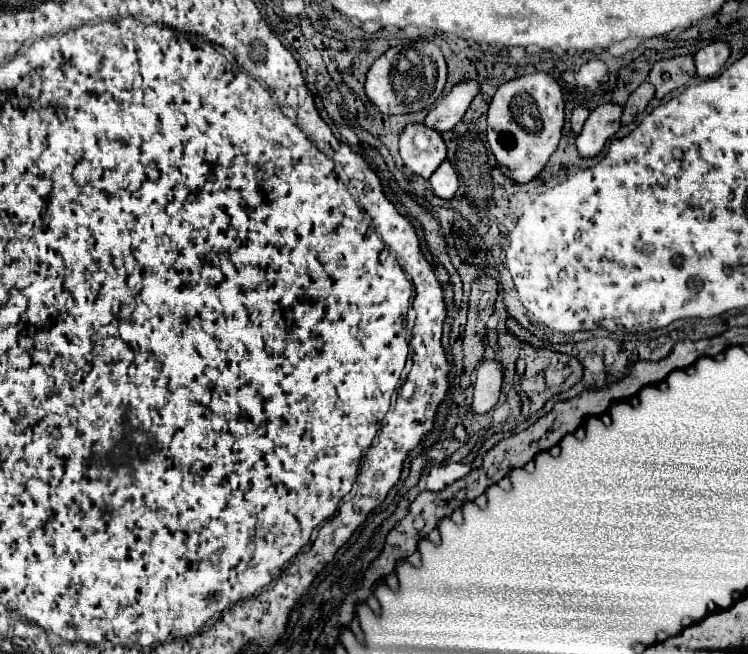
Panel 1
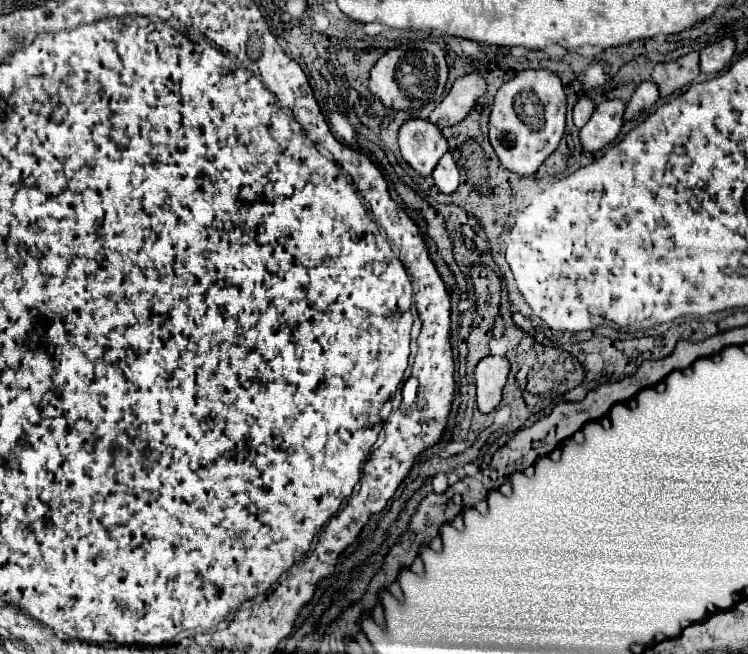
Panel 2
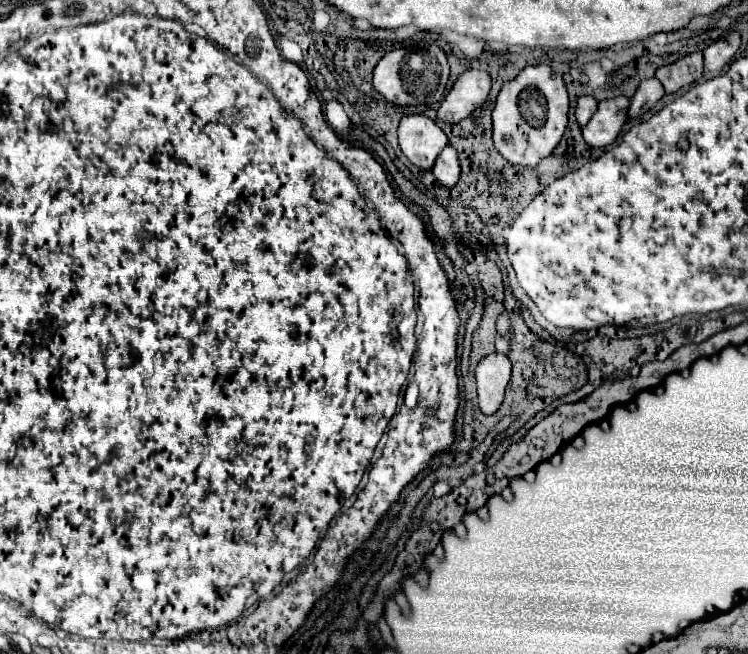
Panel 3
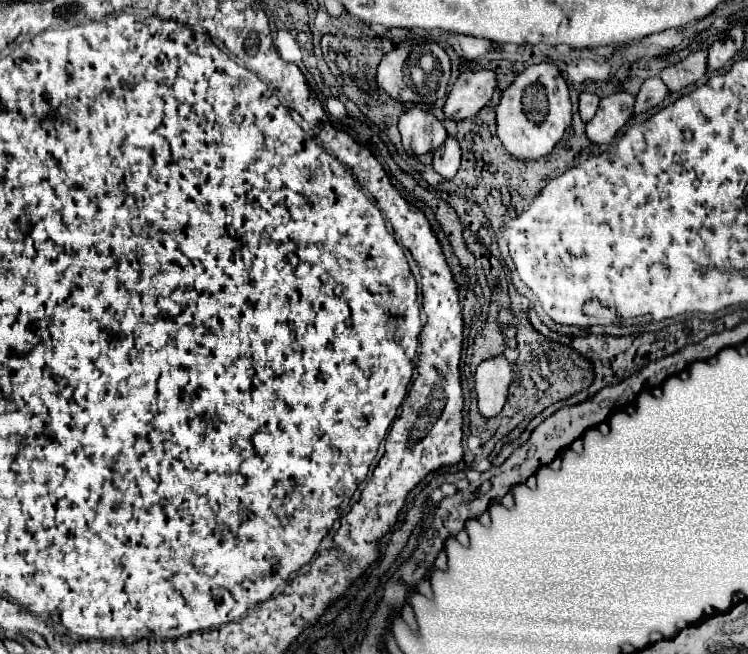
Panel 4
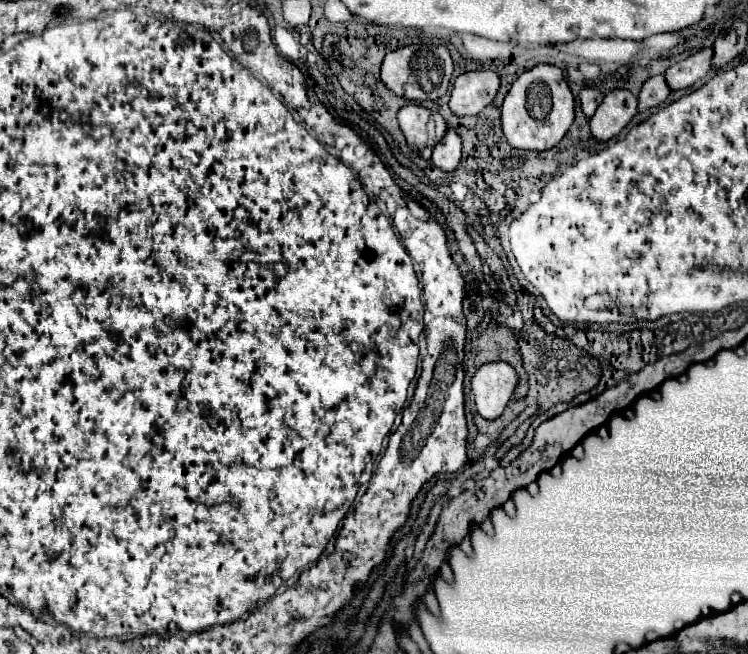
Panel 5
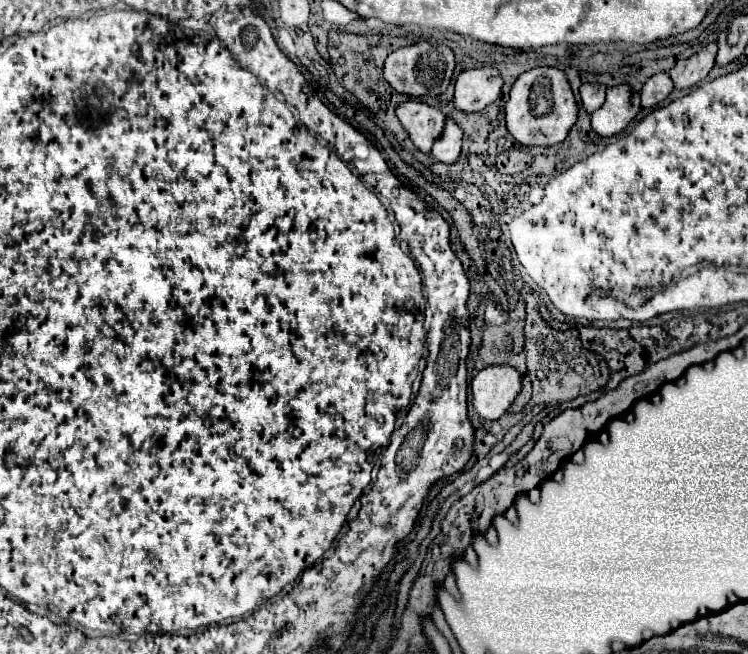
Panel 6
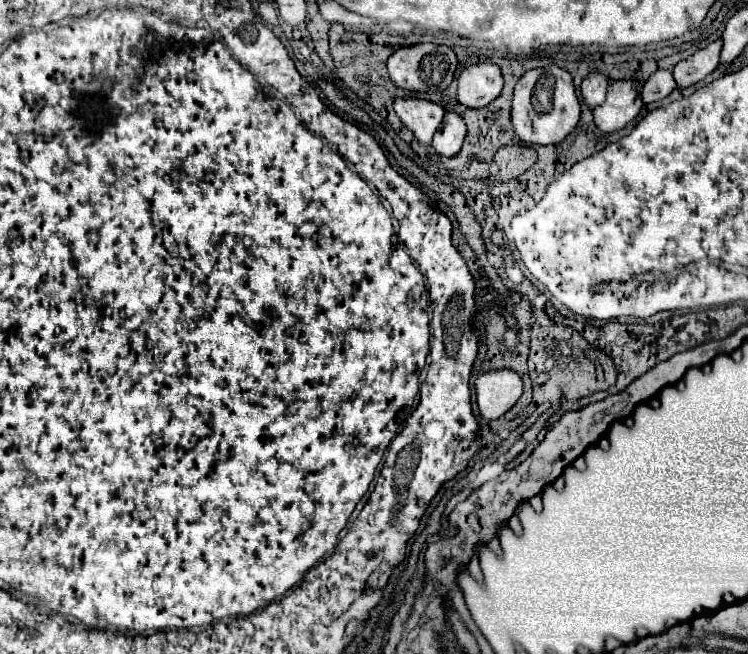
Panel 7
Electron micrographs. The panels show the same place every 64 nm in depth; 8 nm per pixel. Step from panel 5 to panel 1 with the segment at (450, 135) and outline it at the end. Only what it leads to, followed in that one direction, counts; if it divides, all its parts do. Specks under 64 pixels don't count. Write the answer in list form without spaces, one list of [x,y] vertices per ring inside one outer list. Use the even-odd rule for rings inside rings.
[[[446,160],[440,170],[436,170],[430,178],[430,186],[432,192],[442,198],[442,200],[452,200],[456,190],[458,190],[458,174],[454,172],[454,168],[450,166],[450,162]]]

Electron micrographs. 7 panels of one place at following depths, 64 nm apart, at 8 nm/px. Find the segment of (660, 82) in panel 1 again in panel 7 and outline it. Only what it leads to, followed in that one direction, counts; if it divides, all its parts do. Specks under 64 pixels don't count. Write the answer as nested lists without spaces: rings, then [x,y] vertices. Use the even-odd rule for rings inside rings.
[[[716,40],[710,46],[698,50],[692,58],[678,62],[672,70],[676,84],[680,88],[688,88],[688,86],[704,80],[718,66],[720,48],[722,48],[722,40]]]

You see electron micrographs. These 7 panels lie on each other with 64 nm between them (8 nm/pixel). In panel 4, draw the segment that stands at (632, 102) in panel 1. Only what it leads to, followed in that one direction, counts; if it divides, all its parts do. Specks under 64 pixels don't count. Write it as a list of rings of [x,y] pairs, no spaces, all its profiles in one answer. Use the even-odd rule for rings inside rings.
[[[654,76],[654,78],[648,78],[642,86],[640,86],[640,92],[636,96],[636,104],[634,104],[634,114],[642,114],[654,106],[658,106],[664,96],[666,96],[668,88],[664,86],[664,82]]]

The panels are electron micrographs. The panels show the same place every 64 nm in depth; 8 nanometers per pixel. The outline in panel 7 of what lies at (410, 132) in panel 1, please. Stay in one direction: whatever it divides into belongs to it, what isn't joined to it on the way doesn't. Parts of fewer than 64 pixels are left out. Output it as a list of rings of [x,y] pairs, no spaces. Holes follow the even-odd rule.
[[[396,98],[394,110],[402,124],[414,132],[414,138],[422,146],[432,144],[432,138],[444,118],[444,108],[440,104],[418,98]]]

